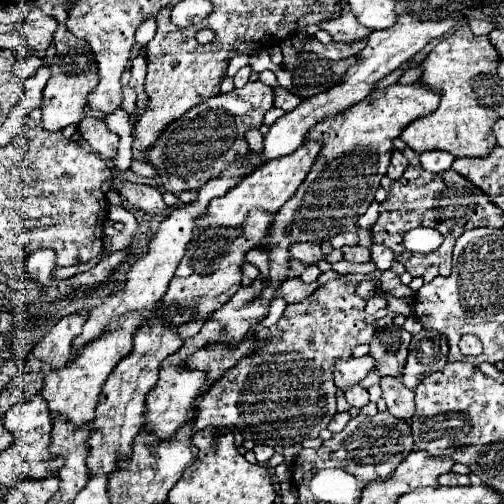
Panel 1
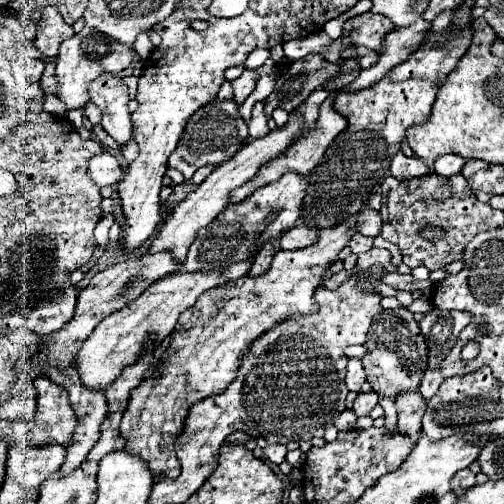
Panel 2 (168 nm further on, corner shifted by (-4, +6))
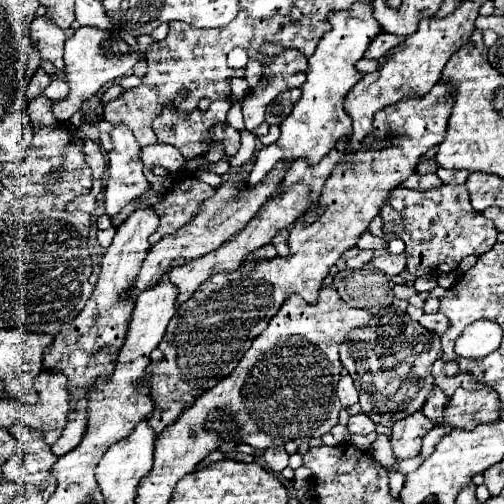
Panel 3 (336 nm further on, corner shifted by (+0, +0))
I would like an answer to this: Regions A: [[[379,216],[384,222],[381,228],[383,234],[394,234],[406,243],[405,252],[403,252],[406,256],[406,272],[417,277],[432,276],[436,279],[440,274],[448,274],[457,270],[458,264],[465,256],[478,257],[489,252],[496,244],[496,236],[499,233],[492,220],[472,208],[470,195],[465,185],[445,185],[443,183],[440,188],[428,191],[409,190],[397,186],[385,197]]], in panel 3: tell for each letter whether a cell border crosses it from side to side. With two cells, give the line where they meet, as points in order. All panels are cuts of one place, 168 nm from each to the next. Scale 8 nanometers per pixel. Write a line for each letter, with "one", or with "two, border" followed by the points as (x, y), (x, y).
A: one

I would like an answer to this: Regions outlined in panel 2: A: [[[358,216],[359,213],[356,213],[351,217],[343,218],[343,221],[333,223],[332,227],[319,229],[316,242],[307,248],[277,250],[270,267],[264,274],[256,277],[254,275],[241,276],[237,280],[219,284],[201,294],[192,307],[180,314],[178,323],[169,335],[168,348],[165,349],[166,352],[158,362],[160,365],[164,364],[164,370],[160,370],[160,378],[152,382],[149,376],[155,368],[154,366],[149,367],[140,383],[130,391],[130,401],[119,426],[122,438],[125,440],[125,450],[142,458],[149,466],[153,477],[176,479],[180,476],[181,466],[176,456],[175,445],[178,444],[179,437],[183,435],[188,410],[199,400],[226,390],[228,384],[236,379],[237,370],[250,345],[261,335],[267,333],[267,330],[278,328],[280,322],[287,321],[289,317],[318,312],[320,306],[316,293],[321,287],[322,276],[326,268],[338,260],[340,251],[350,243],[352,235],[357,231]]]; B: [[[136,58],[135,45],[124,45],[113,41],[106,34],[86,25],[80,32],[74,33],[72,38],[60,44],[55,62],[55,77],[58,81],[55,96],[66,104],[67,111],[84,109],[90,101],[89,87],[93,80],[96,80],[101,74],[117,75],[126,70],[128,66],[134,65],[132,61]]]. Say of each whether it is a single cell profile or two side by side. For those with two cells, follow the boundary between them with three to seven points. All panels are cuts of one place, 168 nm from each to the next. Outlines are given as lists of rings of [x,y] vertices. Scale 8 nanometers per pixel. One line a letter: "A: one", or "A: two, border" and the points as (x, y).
A: one
B: one

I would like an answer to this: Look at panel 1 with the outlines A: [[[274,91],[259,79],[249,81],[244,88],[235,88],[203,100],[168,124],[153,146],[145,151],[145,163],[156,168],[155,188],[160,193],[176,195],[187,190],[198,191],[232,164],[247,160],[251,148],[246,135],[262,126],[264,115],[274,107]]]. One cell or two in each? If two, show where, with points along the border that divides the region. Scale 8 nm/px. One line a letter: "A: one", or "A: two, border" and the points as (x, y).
A: one

